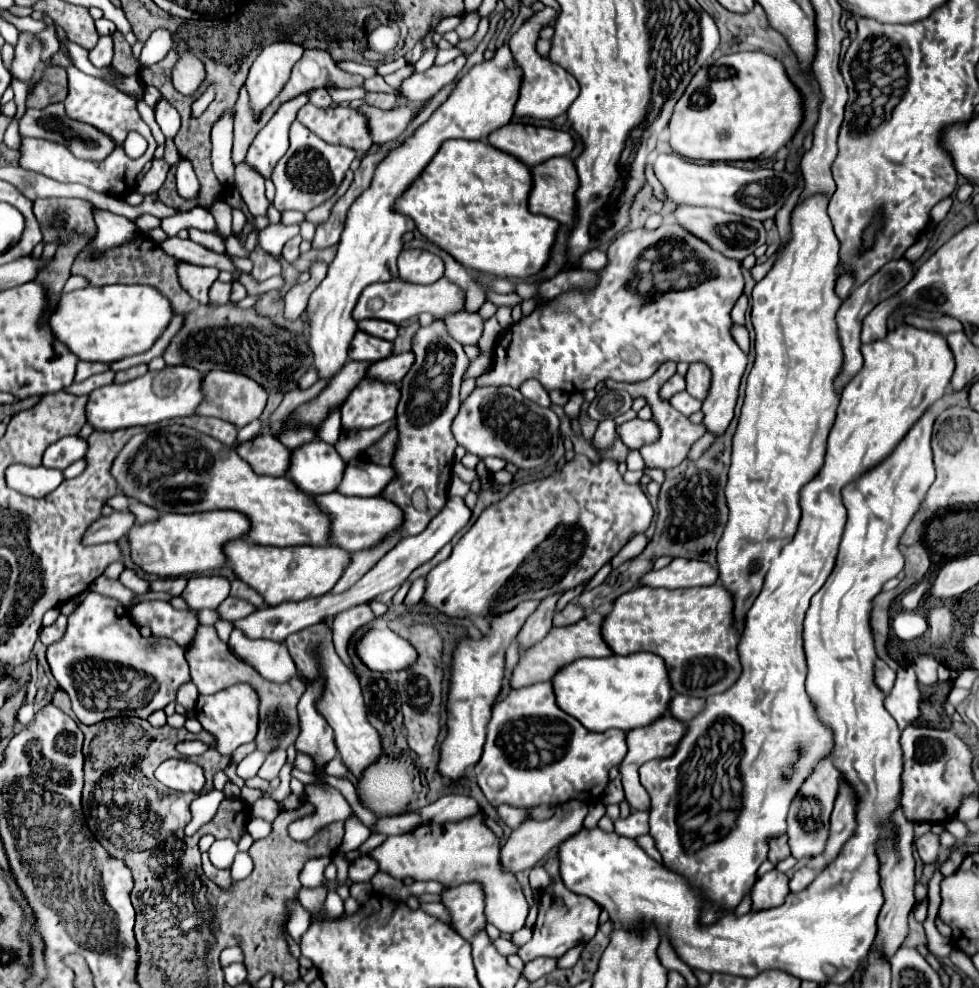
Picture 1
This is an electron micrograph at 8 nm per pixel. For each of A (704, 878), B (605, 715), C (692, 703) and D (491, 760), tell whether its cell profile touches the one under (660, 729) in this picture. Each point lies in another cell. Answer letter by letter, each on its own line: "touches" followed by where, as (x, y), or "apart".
A: touches (657, 759)
B: touches (648, 724)
C: touches (677, 718)
D: touches (627, 749)

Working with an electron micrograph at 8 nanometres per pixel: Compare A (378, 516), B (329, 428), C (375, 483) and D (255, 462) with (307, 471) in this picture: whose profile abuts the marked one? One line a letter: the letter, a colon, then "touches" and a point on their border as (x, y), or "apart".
A: touches (325, 493)
B: touches (326, 442)
C: touches (342, 477)
D: touches (289, 463)

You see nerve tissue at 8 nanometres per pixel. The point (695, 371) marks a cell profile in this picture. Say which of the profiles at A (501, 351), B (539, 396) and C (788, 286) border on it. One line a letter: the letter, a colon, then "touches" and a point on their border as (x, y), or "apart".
A: touches (710, 373)
B: apart
C: apart

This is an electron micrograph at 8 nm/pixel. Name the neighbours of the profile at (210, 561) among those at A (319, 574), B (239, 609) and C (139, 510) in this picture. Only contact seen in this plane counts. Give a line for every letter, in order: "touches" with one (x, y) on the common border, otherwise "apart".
A: touches (226, 544)
B: apart
C: touches (151, 521)

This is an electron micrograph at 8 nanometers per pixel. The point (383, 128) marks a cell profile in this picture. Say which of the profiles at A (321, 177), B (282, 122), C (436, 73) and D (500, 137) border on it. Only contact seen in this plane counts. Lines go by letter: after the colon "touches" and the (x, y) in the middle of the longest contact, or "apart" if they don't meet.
A: apart
B: apart
C: touches (410, 102)
D: apart

